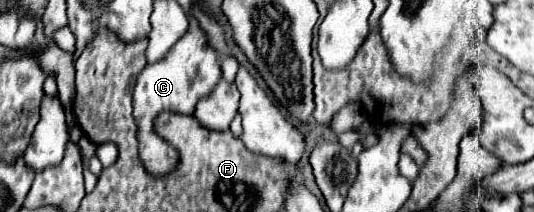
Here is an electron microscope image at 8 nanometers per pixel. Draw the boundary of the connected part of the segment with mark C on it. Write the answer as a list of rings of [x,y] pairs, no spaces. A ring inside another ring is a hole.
[[[191,25],[187,33],[169,49],[169,53],[153,65],[147,65],[139,77],[133,91],[135,103],[135,119],[139,125],[139,143],[141,143],[141,161],[145,161],[151,175],[171,173],[179,161],[179,153],[171,145],[167,145],[161,137],[153,133],[153,119],[161,111],[173,113],[193,113],[197,101],[211,93],[221,77],[217,51],[207,45],[207,35],[199,25]]]

